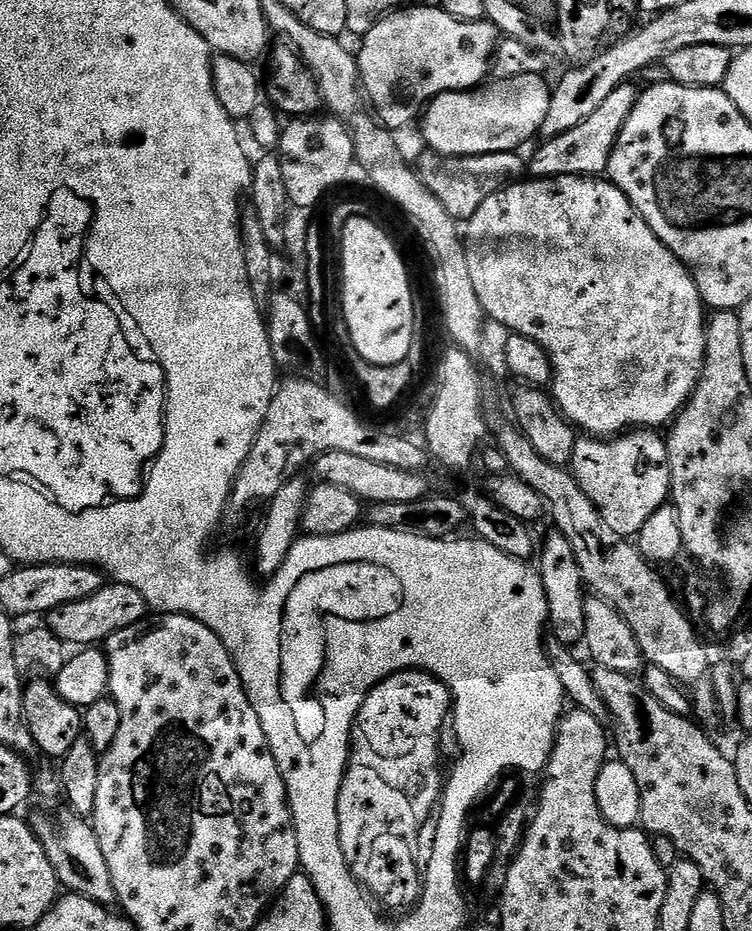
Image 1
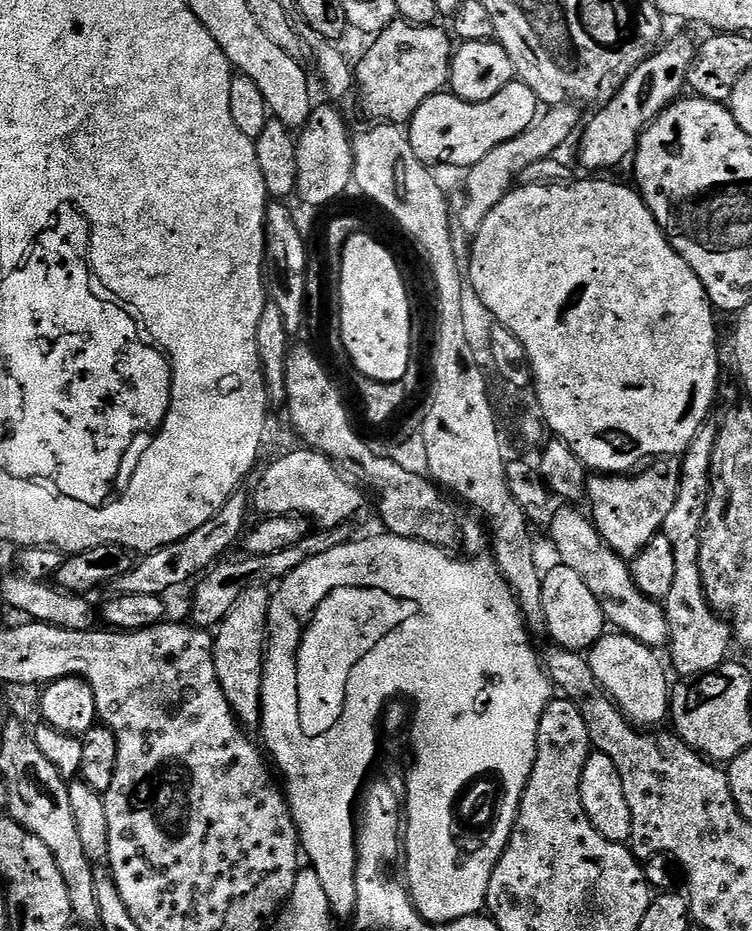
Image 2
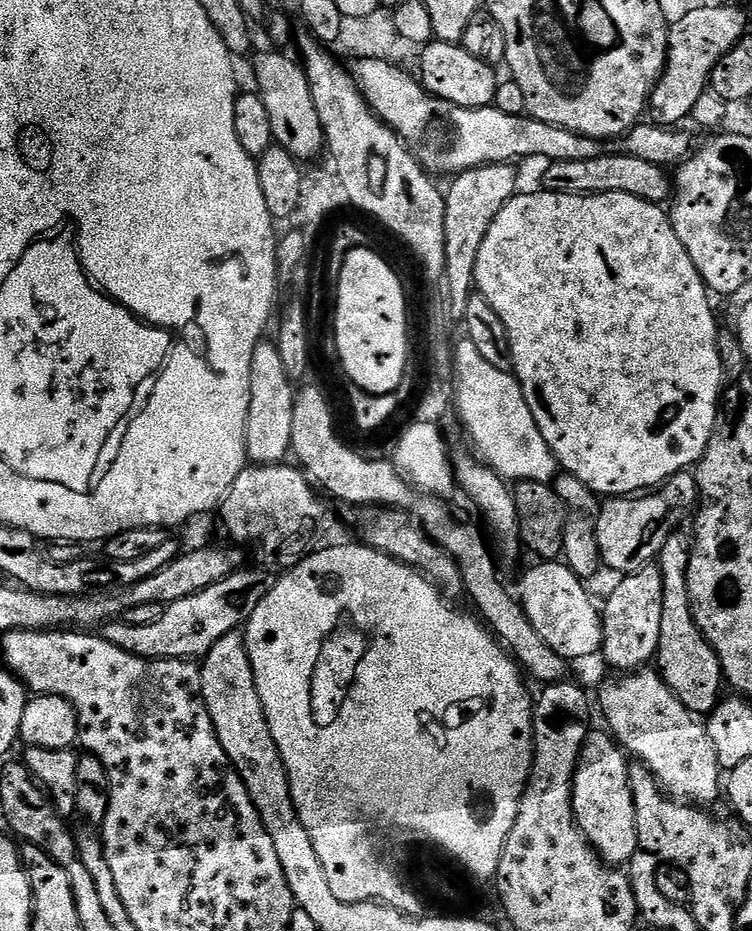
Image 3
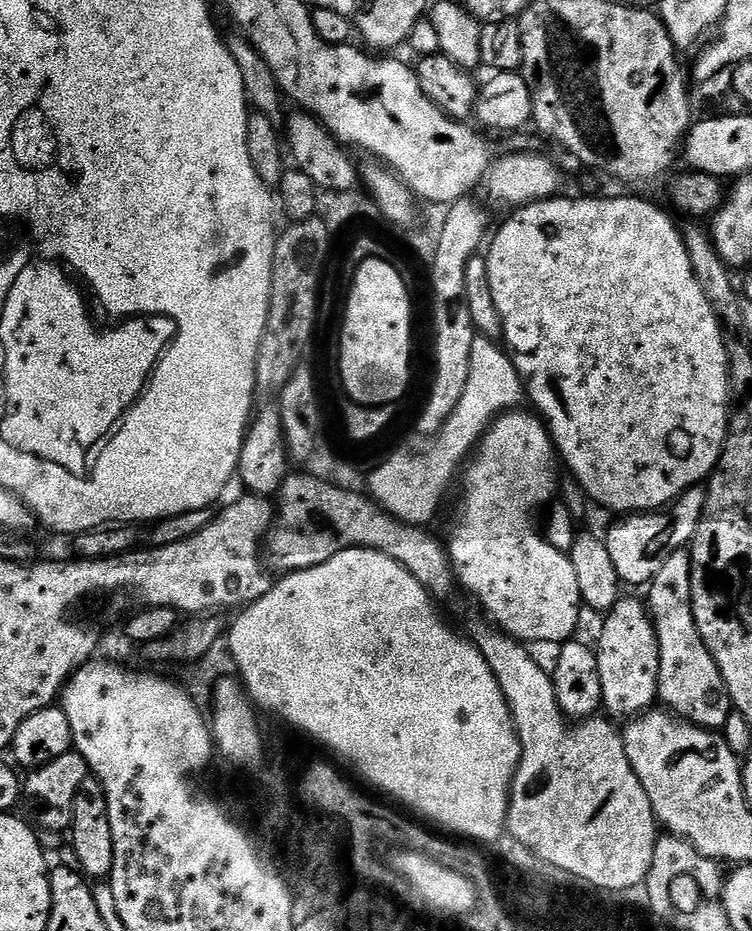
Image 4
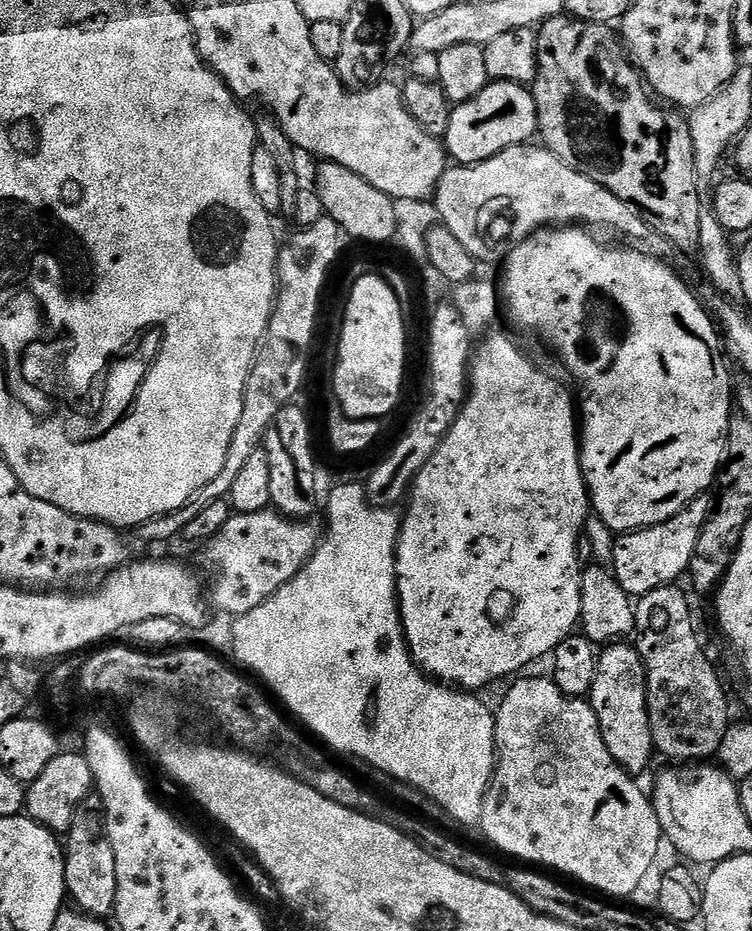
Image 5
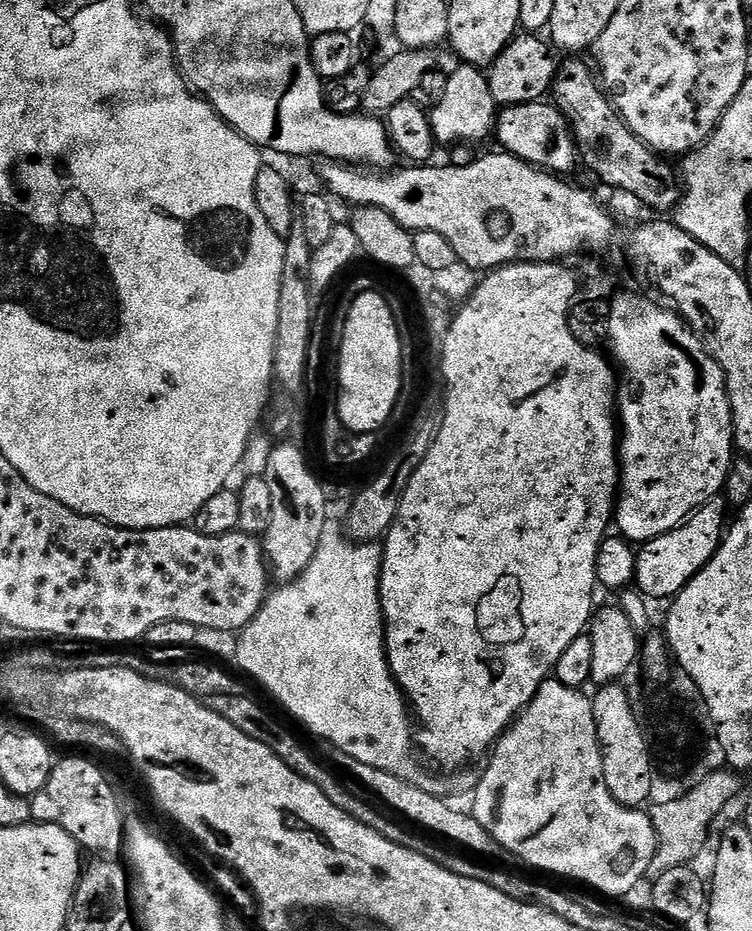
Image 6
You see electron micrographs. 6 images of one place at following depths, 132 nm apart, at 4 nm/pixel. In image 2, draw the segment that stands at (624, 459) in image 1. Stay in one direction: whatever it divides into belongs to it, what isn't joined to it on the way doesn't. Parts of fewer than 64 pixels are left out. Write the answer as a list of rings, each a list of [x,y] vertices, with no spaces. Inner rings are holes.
[[[660,458],[652,466],[649,472],[640,470],[635,474],[592,474],[588,477],[586,500],[592,503],[590,519],[605,542],[625,558],[637,556],[657,536],[666,522],[666,514],[676,505],[680,460]]]

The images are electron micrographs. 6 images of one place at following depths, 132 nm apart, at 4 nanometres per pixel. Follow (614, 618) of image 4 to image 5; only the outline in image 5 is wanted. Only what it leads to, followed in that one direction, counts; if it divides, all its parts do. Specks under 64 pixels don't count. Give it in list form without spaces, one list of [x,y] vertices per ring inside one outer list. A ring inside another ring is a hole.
[[[617,642],[599,653],[590,703],[596,711],[606,750],[619,768],[629,774],[644,772],[654,757],[650,718],[647,714],[646,670],[640,651],[631,643]]]

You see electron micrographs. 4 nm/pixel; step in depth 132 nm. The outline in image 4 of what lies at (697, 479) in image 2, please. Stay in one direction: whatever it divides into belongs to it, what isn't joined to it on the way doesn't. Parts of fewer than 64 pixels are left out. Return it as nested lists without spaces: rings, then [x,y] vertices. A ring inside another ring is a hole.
[[[683,551],[675,552],[666,562],[662,562],[662,570],[654,574],[652,583],[647,585],[646,607],[652,618],[652,625],[658,638],[658,650],[660,651],[660,673],[658,674],[657,697],[669,711],[689,724],[705,730],[723,729],[727,716],[732,711],[731,700],[728,691],[722,682],[722,674],[710,658],[710,650],[706,650],[706,642],[702,642],[702,634],[698,634],[698,626],[694,622],[694,610],[692,609],[692,558]]]

